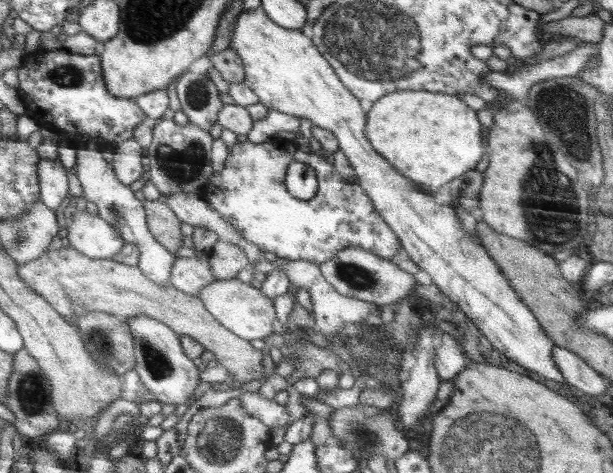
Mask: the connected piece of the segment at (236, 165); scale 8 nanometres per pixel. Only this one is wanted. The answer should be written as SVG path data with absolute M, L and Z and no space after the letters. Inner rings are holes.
M275 136L262 143L247 140L230 146L223 169L210 176L199 195L243 239L279 259L308 260L320 265L345 248L361 248L391 260L399 250L401 240L379 216L362 185L347 184L325 158L299 150L289 139ZM292 162L304 162L316 172L318 189L313 198L301 200L288 191L285 177Z

